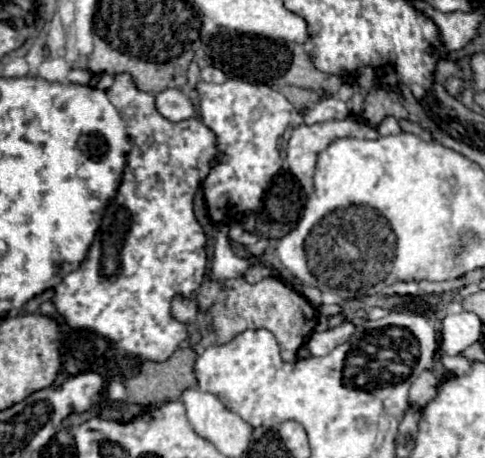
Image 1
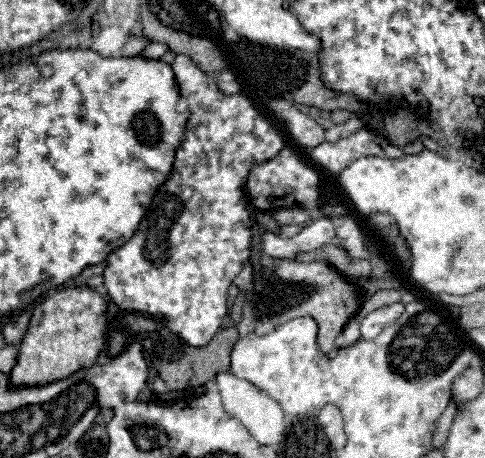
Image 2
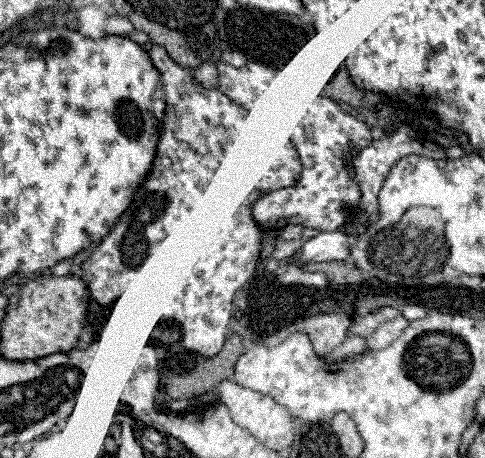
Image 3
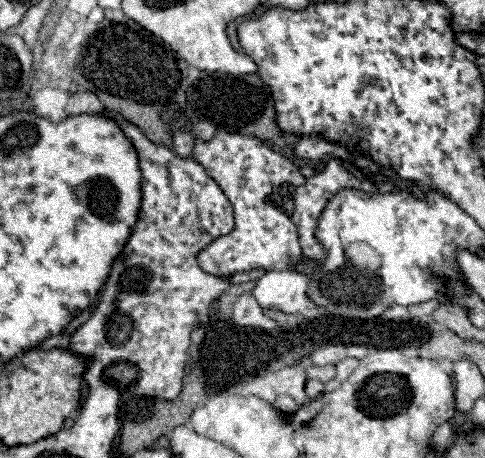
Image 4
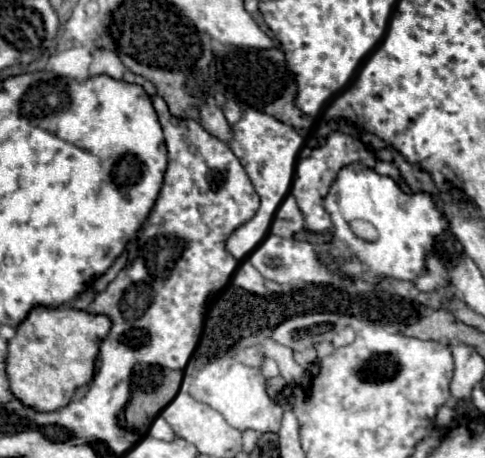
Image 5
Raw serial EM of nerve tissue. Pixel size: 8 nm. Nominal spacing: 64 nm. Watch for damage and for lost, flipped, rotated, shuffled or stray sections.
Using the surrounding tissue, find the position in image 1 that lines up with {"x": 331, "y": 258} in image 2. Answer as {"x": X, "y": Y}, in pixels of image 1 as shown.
{"x": 281, "y": 279}

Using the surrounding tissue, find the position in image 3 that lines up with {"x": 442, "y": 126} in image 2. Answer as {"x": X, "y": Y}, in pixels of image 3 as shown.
{"x": 478, "y": 124}

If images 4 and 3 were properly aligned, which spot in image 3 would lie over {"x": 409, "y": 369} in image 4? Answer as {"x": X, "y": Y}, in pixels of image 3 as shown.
{"x": 463, "y": 335}

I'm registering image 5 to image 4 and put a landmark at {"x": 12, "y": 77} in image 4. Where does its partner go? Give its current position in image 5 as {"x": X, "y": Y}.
{"x": 37, "y": 40}

